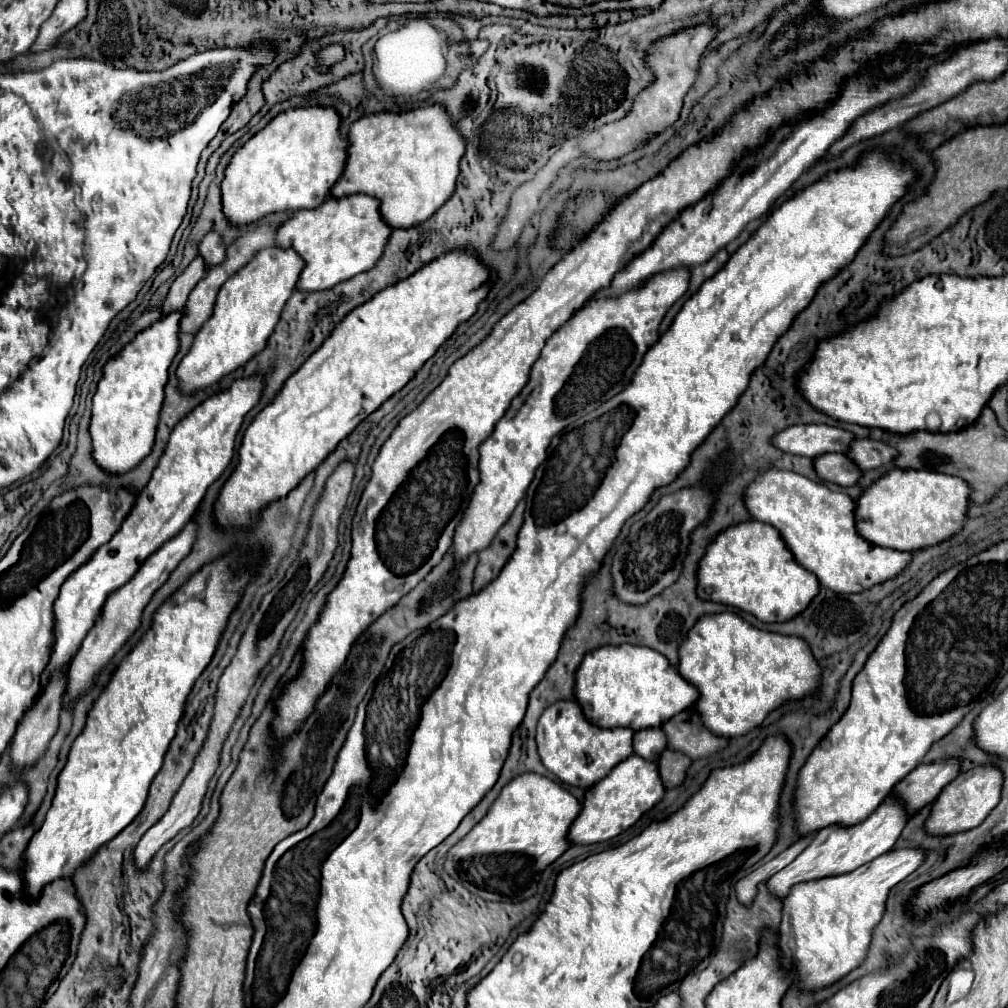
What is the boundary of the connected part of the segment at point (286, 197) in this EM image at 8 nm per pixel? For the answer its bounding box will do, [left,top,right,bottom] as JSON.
[222,106,348,224]

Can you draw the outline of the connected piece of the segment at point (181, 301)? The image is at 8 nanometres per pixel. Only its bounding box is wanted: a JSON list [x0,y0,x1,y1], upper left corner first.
[162,254,206,314]

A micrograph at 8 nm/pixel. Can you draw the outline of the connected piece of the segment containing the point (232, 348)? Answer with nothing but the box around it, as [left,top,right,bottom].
[176,246,304,394]

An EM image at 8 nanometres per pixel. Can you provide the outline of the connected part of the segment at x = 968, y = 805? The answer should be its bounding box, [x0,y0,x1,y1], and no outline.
[924,766,1002,836]

